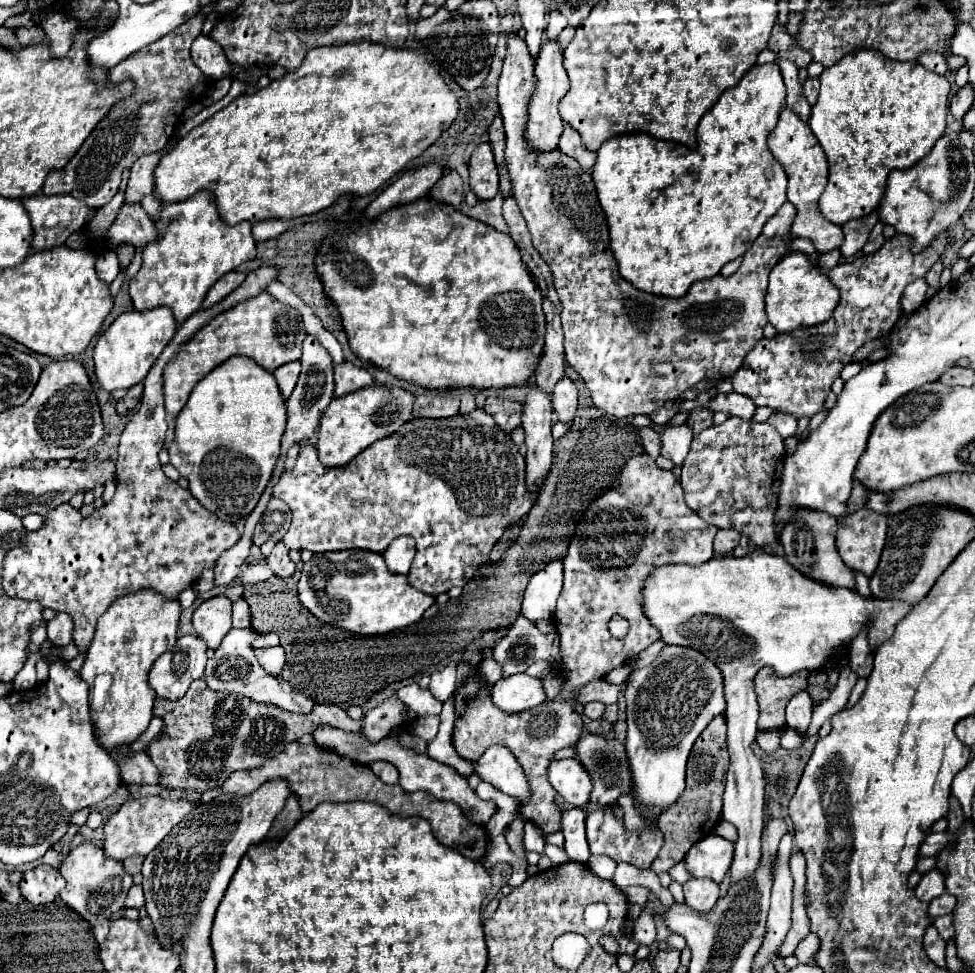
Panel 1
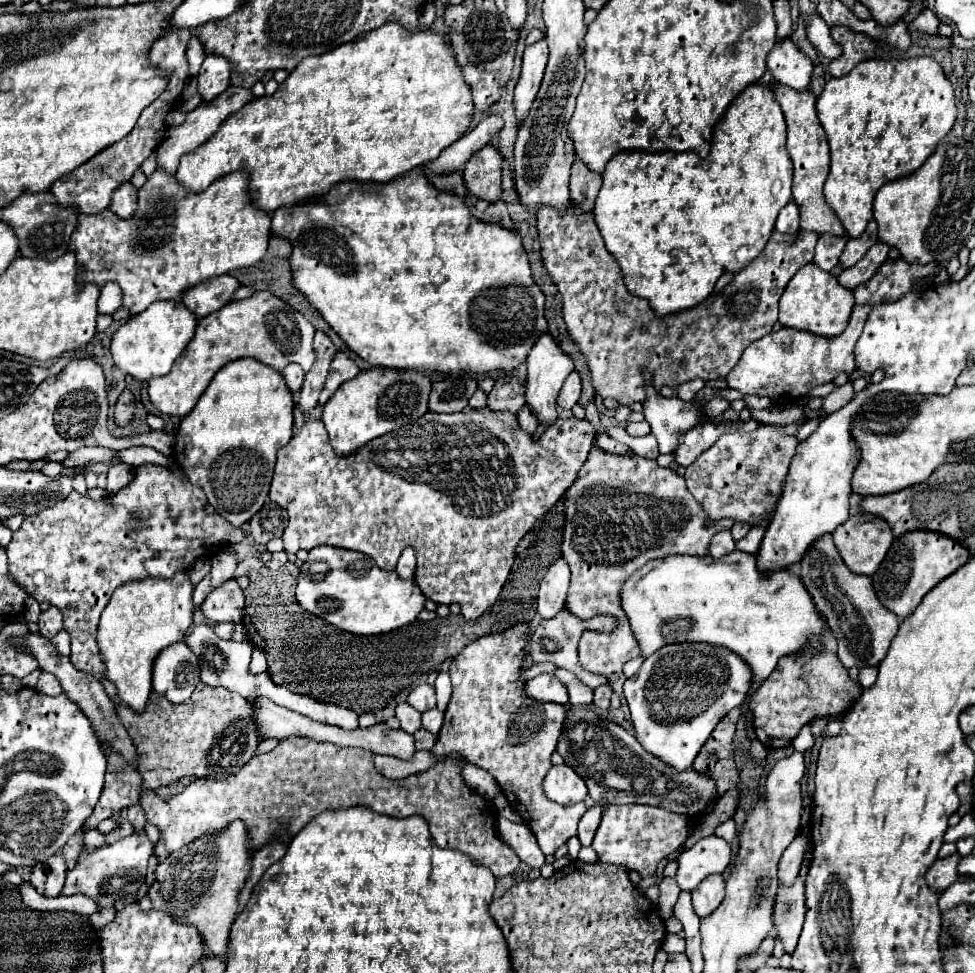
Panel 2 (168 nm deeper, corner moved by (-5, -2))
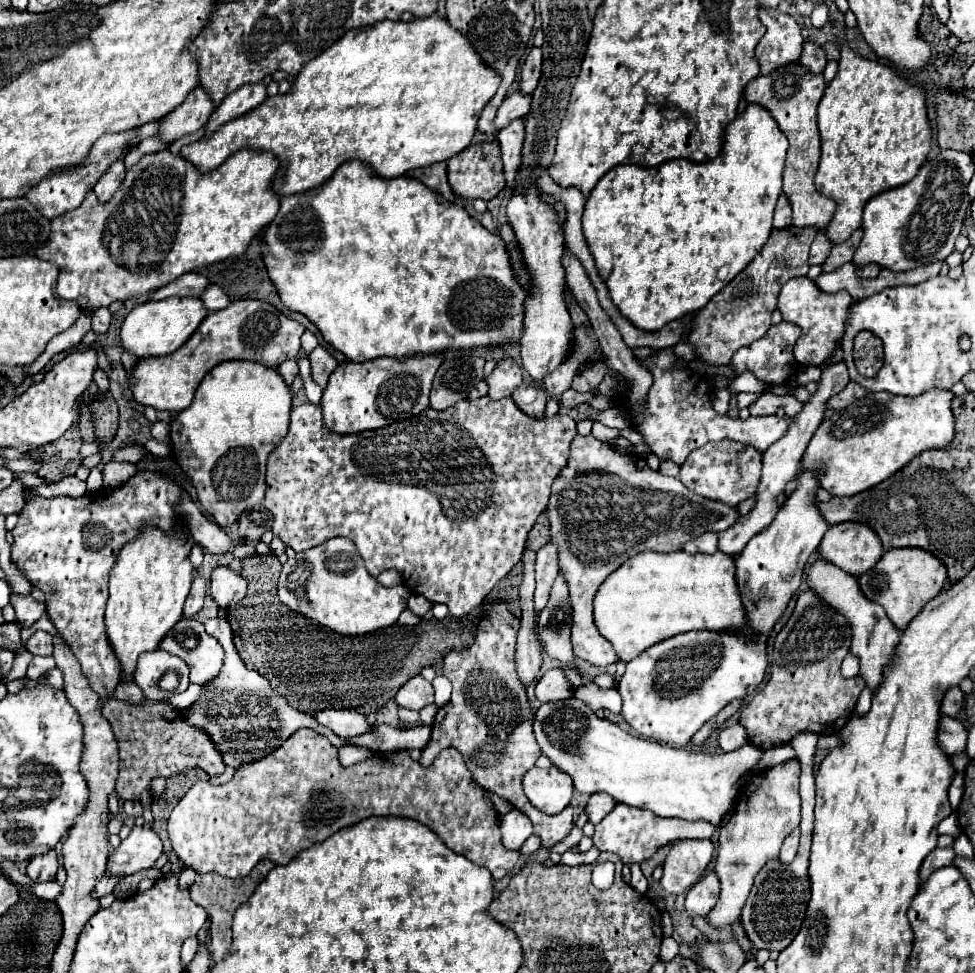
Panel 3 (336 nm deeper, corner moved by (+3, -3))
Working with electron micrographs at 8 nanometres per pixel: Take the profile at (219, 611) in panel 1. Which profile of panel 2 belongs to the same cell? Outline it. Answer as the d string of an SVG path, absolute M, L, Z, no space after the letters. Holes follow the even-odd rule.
M234 578L210 592L204 604L200 606L204 616L212 624L220 622L240 622L244 616L244 592Z

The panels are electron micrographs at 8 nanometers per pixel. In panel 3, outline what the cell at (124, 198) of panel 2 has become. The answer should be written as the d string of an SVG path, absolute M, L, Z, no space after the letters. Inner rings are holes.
M118 159L118 163L114 163L114 167L110 167L110 171L106 171L106 175L102 175L102 179L94 187L94 193L100 203L106 203L120 189L124 175L126 175L124 161Z

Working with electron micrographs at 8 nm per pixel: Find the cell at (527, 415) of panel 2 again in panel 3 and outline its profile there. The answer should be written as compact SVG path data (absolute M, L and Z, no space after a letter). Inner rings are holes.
M526 381L526 383L522 383L522 385L514 391L512 399L514 399L514 403L516 403L528 417L534 417L534 419L544 417L544 407L546 407L548 397L546 397L546 393L542 391L540 385Z

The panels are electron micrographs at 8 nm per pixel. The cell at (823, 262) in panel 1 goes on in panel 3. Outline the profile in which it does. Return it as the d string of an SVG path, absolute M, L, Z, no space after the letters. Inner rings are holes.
M818 231L818 235L812 241L812 251L810 251L810 265L822 265L826 257L830 255L834 243L826 237L824 231Z

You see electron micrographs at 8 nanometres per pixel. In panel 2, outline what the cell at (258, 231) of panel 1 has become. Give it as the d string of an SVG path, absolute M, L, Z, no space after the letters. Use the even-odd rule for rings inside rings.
M422 168L412 170L410 174L402 174L402 178L394 178L388 184L338 182L338 186L332 186L326 198L316 198L314 202L304 202L302 206L286 206L286 210L276 210L272 214L272 234L292 242L290 270L294 286L308 298L308 302L344 340L344 344L372 366L386 366L394 370L416 370L424 374L456 372L456 370L490 372L498 368L514 370L522 362L526 362L530 348L536 344L540 334L548 330L548 322L544 318L544 294L540 286L532 280L530 262L522 246L522 238L514 230L506 230L498 224L486 224L474 218L462 198L450 192L436 190L424 176Z

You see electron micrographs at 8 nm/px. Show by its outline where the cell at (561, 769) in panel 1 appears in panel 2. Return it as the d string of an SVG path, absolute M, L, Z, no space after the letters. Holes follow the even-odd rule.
M566 764L552 766L548 774L544 776L542 786L544 786L546 796L558 804L582 802L588 794L588 788L582 782L582 778Z

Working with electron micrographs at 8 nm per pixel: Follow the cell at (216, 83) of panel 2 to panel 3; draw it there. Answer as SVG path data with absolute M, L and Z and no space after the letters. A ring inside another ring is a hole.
M196 85L194 91L188 93L184 103L162 119L158 135L166 143L172 143L188 133L202 129L206 119L212 115L212 111L214 111L214 101L200 85Z

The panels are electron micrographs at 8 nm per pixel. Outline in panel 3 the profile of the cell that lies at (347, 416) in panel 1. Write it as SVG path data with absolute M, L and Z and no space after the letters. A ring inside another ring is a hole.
M442 355L426 359L374 359L364 363L342 363L330 375L322 395L322 417L328 431L338 435L380 429L428 409L428 393Z

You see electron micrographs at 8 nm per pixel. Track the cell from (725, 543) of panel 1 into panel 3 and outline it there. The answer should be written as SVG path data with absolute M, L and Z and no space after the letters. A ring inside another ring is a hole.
M704 533L698 539L692 539L684 547L686 553L716 553L718 551L718 533Z

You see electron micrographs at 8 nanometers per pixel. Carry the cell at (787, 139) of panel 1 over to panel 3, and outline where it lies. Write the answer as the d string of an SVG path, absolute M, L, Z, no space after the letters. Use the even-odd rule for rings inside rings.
M794 63L794 67L782 67L782 71L774 71L772 75L758 75L752 79L746 89L746 101L760 103L766 107L776 119L778 127L788 137L788 157L784 167L784 195L788 197L794 211L796 227L818 227L824 229L832 221L836 211L836 203L824 195L820 195L814 187L814 175L820 163L820 133L816 125L816 105L826 89L826 81L822 75L812 75Z

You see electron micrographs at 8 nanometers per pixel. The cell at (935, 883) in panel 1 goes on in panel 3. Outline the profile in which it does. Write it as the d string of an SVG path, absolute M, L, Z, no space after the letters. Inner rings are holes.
M936 847L936 849L924 859L924 863L922 863L922 867L920 867L920 881L924 883L936 869L946 867L946 865L952 865L954 857L956 857L956 855L954 855L954 851L952 851L950 847L944 847L944 849Z

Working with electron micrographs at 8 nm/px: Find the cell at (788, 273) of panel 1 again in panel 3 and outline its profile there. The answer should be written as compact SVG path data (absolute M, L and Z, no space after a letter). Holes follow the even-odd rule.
M794 277L786 285L782 285L778 297L778 311L782 313L784 321L794 323L802 329L802 335L794 347L794 357L798 363L820 365L830 357L836 341L844 335L844 321L850 305L852 299L850 295L846 295L846 291L824 293L810 277Z

